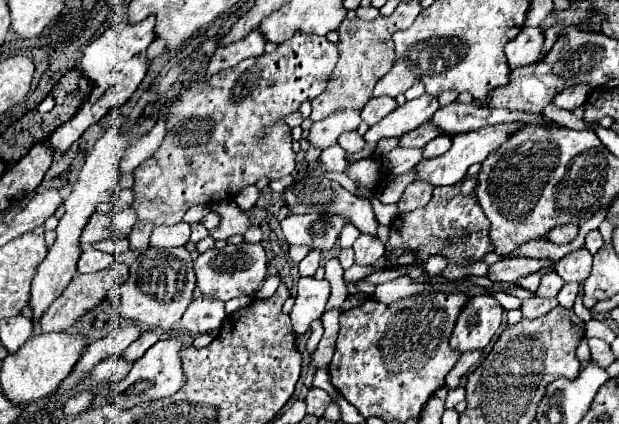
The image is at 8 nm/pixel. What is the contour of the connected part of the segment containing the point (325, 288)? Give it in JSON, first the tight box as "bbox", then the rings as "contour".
{"bbox":[290,277,330,335],"contour":[[[300,277],[296,289],[296,303],[290,311],[290,319],[294,333],[302,335],[308,331],[308,325],[324,313],[330,297],[330,283],[326,279]]]}

